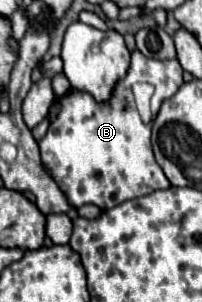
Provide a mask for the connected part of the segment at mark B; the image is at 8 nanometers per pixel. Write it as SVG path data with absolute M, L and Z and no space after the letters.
M136 50L132 54L132 64L126 78L116 84L110 102L100 104L90 94L78 90L72 90L60 98L62 110L50 124L48 134L40 140L40 154L48 174L58 182L74 208L94 204L102 210L110 210L126 200L134 200L170 186L152 154L152 124L144 124L136 110L132 94L132 84L136 82L148 82L154 86L156 110L182 86L182 66L178 60L154 60Z

